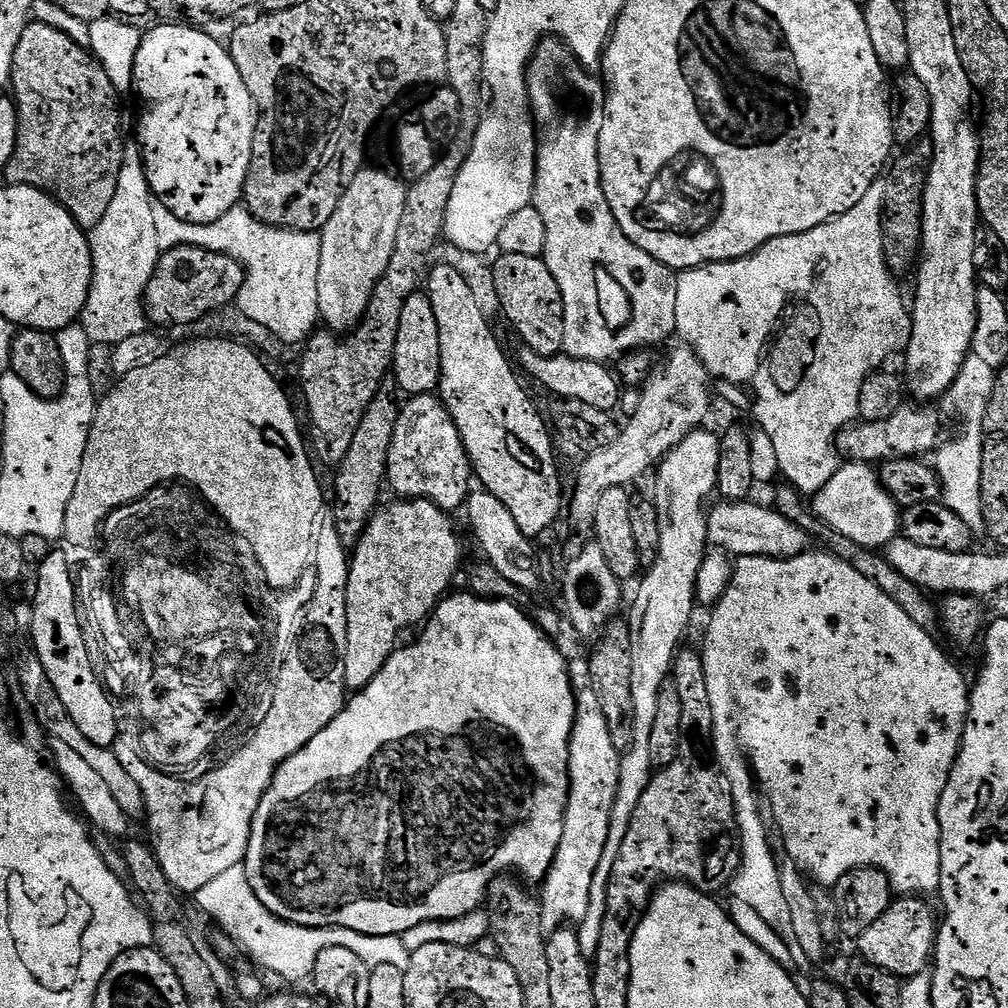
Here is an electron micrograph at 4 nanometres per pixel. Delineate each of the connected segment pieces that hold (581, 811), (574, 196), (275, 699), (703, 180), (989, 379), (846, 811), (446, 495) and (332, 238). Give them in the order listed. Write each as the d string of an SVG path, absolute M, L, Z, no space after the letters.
M581 691L576 697L576 717L568 743L568 805L564 811L562 842L558 842L558 854L554 854L554 862L543 878L544 889L538 892L545 933L551 934L569 922L583 921L588 913L594 870L602 862L602 850L610 832L621 755L610 739L610 726L606 726L606 714L602 714L598 694Z
M545 38L537 43L532 59L526 69L528 96L531 107L535 113L544 115L544 130L538 136L539 156L536 160L536 185L533 188L532 204L538 214L542 216L545 226L545 246L542 258L554 274L554 282L558 282L558 290L562 290L562 302L564 303L564 321L566 322L566 338L564 339L563 355L573 356L578 360L589 360L607 365L608 360L619 361L629 352L651 349L651 344L660 344L668 340L676 332L676 311L678 310L678 286L676 285L677 273L668 268L662 262L658 262L646 250L642 250L627 236L618 226L614 214L610 210L610 202L606 202L606 194L600 185L600 167L598 166L598 138L604 129L604 97L606 89L599 79L592 77L593 73L585 68L576 59L568 45L559 38Z
M330 522L321 523L316 528L315 534L316 574L312 585L314 598L308 603L306 627L294 648L297 656L289 655L275 678L276 689L270 692L272 716L268 716L268 720L263 721L260 736L256 736L256 740L252 740L252 744L248 744L248 748L240 752L239 758L227 760L222 766L222 771L216 772L216 776L208 776L208 780L204 780L200 788L196 788L196 784L192 784L192 788L184 788L180 784L172 784L172 780L160 780L160 776L152 776L152 772L148 772L148 761L139 755L120 756L126 774L138 784L144 795L143 811L146 816L148 814L148 828L152 831L151 847L156 853L156 861L162 866L166 878L177 893L195 894L198 890L202 890L202 886L207 886L226 870L243 865L252 829L252 819L273 774L280 769L282 762L298 754L302 746L309 744L326 726L330 726L330 722L345 706L346 586L348 585L350 552L338 538L336 527Z
M681 148L680 154L672 160L668 174L660 174L648 181L646 192L648 198L640 212L646 214L646 218L639 225L643 230L652 230L652 233L656 230L658 238L678 238L680 241L710 226L712 214L724 196L722 186L716 182L712 158L700 158L698 154L688 152L688 148Z
M969 355L968 361L958 370L954 382L942 397L952 412L960 415L960 437L953 444L941 443L934 453L936 477L940 480L942 503L947 506L973 534L984 532L982 514L982 450L984 449L984 415L988 412L988 403L994 394L994 382L997 369L986 366L982 358Z
M809 550L800 556L795 556L789 560L775 560L769 556L741 556L735 561L732 569L732 580L728 584L728 589L724 591L724 597L719 604L711 609L712 617L708 620L708 633L704 636L704 648L702 647L702 655L704 657L704 678L706 680L706 690L709 691L710 696L710 710L712 711L712 740L716 744L716 760L715 763L719 768L721 777L723 778L729 796L732 798L732 804L735 806L735 822L737 828L738 847L740 850L740 868L729 881L726 890L730 893L731 899L739 900L747 903L751 909L755 909L756 913L766 921L770 926L784 940L784 944L788 946L788 951L792 959L792 970L797 979L805 980L813 977L812 968L814 962L806 957L803 953L802 946L798 943L798 938L795 937L794 926L791 925L790 908L787 905L786 898L782 895L782 886L780 878L780 869L778 859L776 860L768 832L764 824L764 820L760 814L760 804L758 796L754 788L754 776L748 768L749 762L752 763L752 768L756 771L756 780L760 783L760 788L764 792L768 792L768 804L772 807L772 816L776 819L776 828L780 831L780 836L784 839L784 844L788 848L792 848L792 852L796 856L800 856L798 864L805 873L808 872L824 872L824 876L829 882L841 880L844 875L850 870L858 870L859 868L877 868L879 872L887 878L888 883L893 893L899 894L904 898L924 898L927 897L927 892L932 894L939 893L940 890L940 827L938 826L938 802L942 798L942 790L946 790L946 782L950 778L950 770L956 765L956 756L960 752L960 739L964 733L964 723L968 717L968 694L970 691L969 681L964 681L964 676L951 664L950 661L944 657L944 652L935 644L933 633L924 632L920 626L910 622L910 618L906 615L906 610L902 610L902 606L898 606L898 602L894 602L890 598L886 598L886 594L882 594L882 590L878 590L878 586L874 586L874 582L870 582L870 578L862 578L862 574L858 574L858 570L854 570L854 566L850 566L846 562L842 562L838 558L829 556L827 553L818 550Z
M435 395L411 397L400 409L400 417L394 426L394 442L390 442L390 458L388 459L387 487L397 492L397 497L410 500L429 500L445 512L455 513L455 508L463 509L470 495L468 483L473 483L472 463L468 460L466 450L462 446L462 438L458 428L444 408L444 401Z
M371 166L365 167L356 175L354 182L350 182L342 202L338 202L338 210L334 210L334 218L330 218L330 222L326 222L319 233L318 310L320 320L328 323L325 325L333 333L347 333L363 320L374 286L378 286L382 274L386 274L386 266L390 266L390 258L394 254L394 238L398 238L398 222L402 220L407 197L405 185L400 185L390 173L379 172Z

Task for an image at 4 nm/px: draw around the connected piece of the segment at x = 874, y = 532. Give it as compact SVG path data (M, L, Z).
M841 463L830 482L826 482L826 486L811 497L810 507L817 520L821 520L826 527L863 548L887 549L891 540L901 535L902 509L881 486L877 469L870 464Z

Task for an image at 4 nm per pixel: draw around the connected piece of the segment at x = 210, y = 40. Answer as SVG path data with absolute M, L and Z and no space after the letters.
M158 24L143 33L140 37L138 52L134 58L134 70L132 71L132 82L135 95L140 95L140 104L144 109L140 112L140 125L136 128L135 143L140 145L140 157L144 163L144 173L148 179L148 188L153 197L172 216L185 220L188 224L203 226L213 224L222 214L226 214L232 208L241 203L244 194L244 183L246 174L250 170L250 158L254 146L254 130L258 113L255 104L252 103L250 90L246 90L246 82L242 82L242 74L238 74L238 66L234 66L232 53L227 47L224 48L212 36L207 36L207 31L191 24Z

